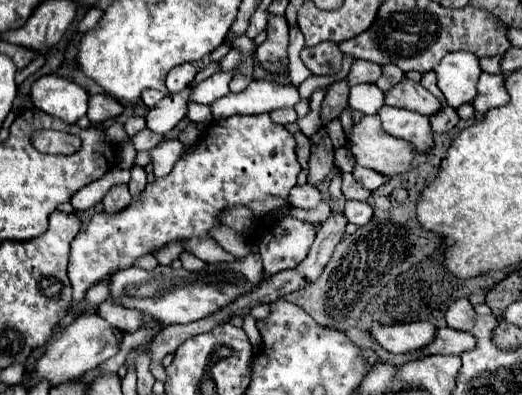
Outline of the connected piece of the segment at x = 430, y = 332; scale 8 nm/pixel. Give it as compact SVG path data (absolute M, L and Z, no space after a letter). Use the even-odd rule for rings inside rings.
M406 322L406 324L372 324L372 338L386 348L388 352L402 354L410 350L424 348L430 344L430 336L434 336L436 326L430 322Z

